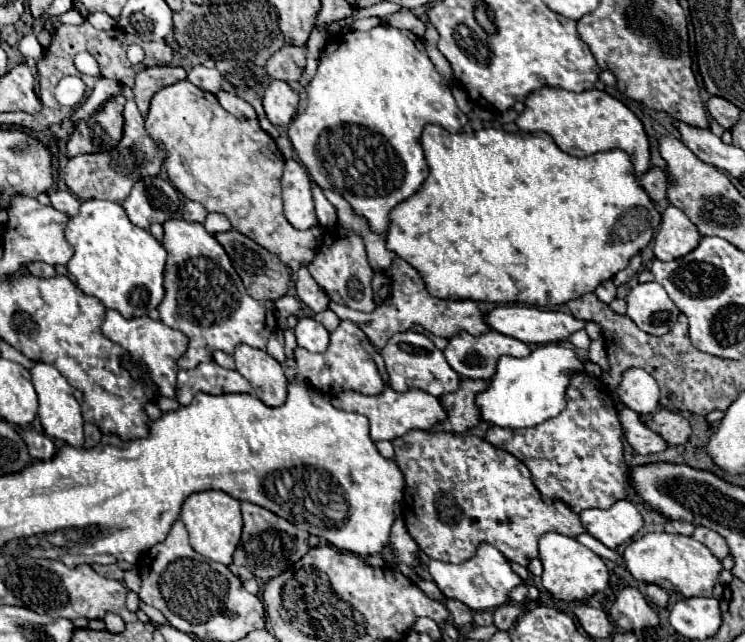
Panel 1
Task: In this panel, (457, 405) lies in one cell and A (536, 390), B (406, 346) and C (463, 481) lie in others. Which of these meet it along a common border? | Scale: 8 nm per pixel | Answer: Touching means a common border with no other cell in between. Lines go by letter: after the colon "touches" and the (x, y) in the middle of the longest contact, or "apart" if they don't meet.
A: touches (476, 402)
B: touches (453, 391)
C: touches (450, 431)

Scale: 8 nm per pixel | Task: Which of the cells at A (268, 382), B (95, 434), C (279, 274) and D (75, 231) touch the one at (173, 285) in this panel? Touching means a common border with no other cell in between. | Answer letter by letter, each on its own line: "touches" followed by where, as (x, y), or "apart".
A: touches (248, 345)
B: apart
C: touches (238, 273)
D: touches (163, 274)

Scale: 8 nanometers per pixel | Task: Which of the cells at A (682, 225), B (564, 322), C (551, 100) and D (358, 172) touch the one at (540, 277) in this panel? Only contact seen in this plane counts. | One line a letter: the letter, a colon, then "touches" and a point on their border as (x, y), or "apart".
A: touches (659, 225)
B: touches (525, 304)
C: touches (585, 155)
D: touches (426, 165)

